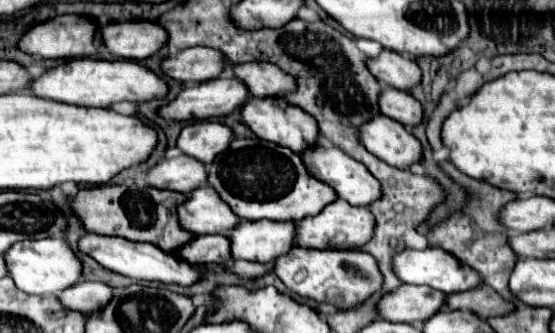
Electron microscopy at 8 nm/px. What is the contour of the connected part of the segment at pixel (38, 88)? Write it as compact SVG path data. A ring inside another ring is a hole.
M75 58L67 60L61 66L47 70L41 78L31 82L31 94L39 98L51 98L65 104L79 106L101 106L109 108L115 102L149 102L153 98L165 98L169 94L167 82L157 76L153 70L139 62L131 60L93 60L93 58Z

